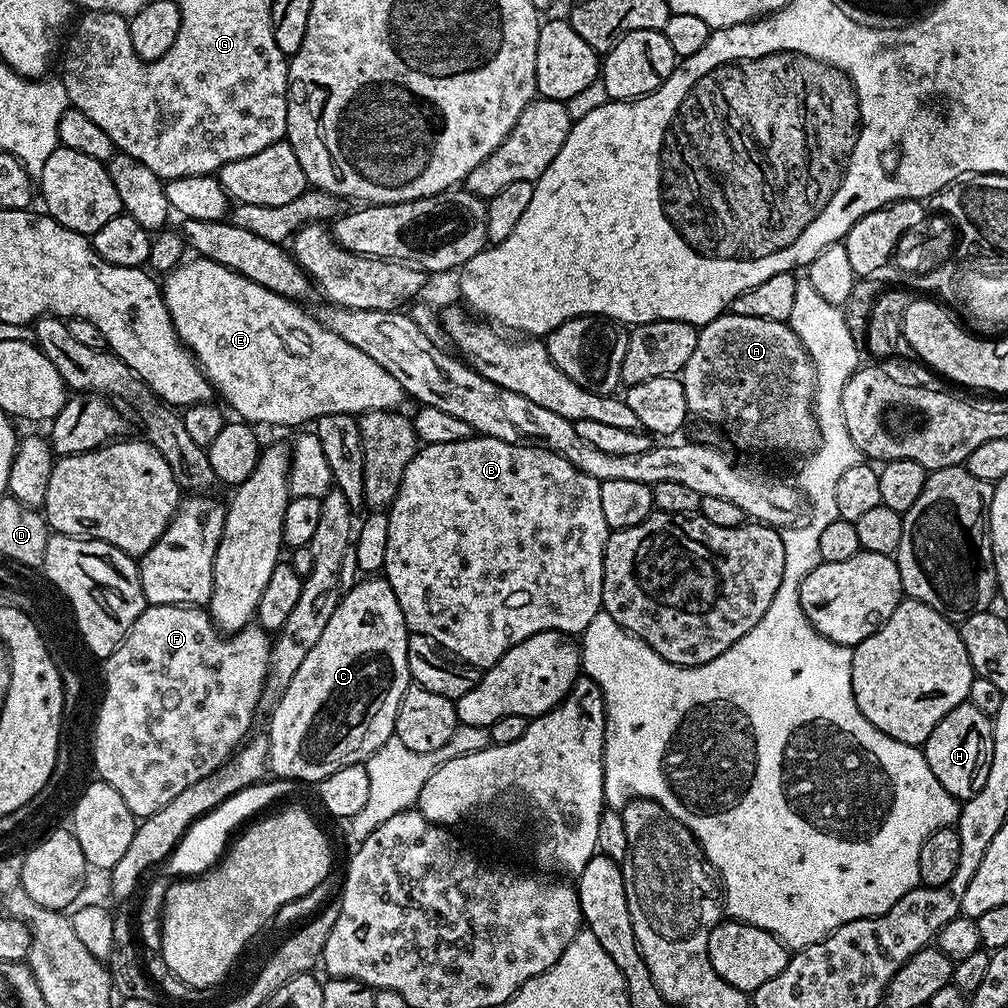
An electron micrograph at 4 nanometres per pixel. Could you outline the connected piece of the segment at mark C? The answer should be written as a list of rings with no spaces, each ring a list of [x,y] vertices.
[[[381,575],[361,578],[340,597],[340,605],[330,614],[326,630],[306,654],[302,666],[275,701],[276,709],[268,720],[268,766],[273,777],[297,782],[318,782],[342,766],[364,764],[386,741],[393,739],[398,706],[409,688],[408,627],[393,587]]]

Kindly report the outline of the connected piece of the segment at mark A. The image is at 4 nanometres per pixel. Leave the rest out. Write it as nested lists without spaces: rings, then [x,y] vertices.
[[[729,311],[727,314],[714,318],[708,324],[703,325],[696,333],[696,345],[694,354],[690,354],[690,362],[684,367],[686,373],[686,406],[693,417],[705,420],[708,424],[721,424],[730,435],[736,439],[740,448],[753,448],[756,452],[804,452],[811,454],[816,450],[816,444],[820,440],[816,415],[812,409],[812,399],[816,393],[816,367],[810,358],[810,354],[802,346],[798,334],[794,334],[792,327],[783,320],[771,320],[770,318],[754,318],[743,316]]]

